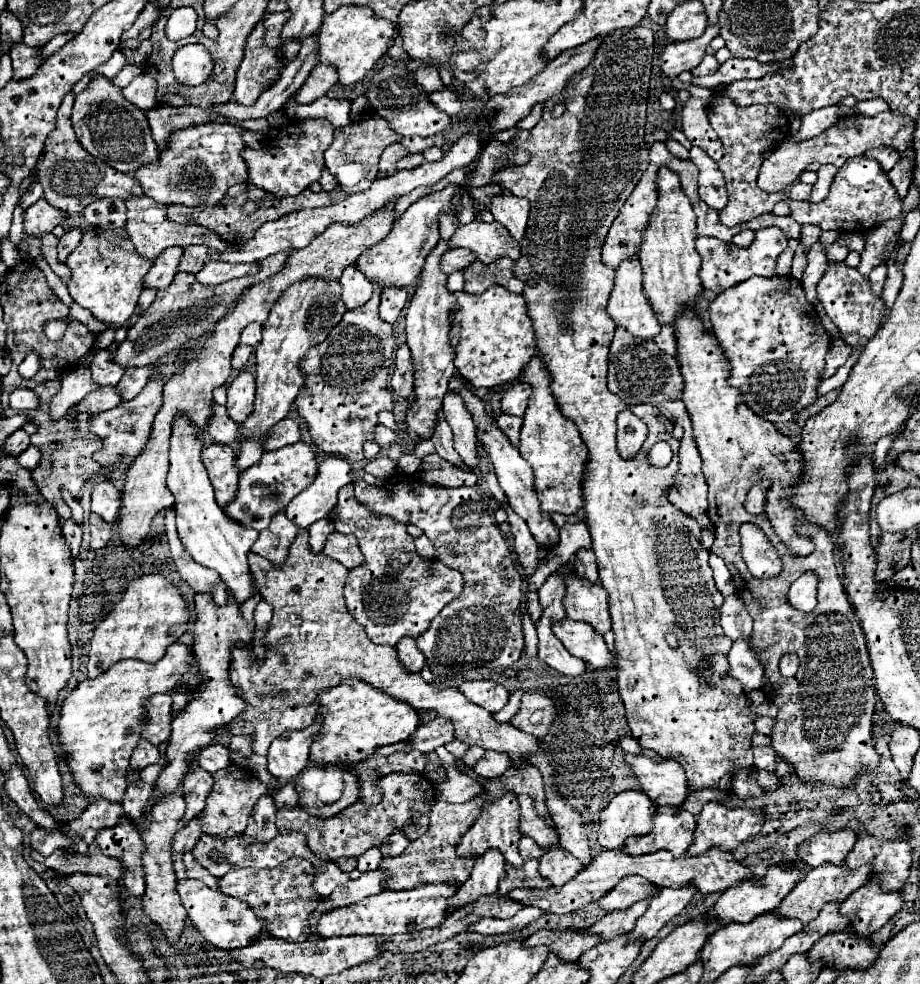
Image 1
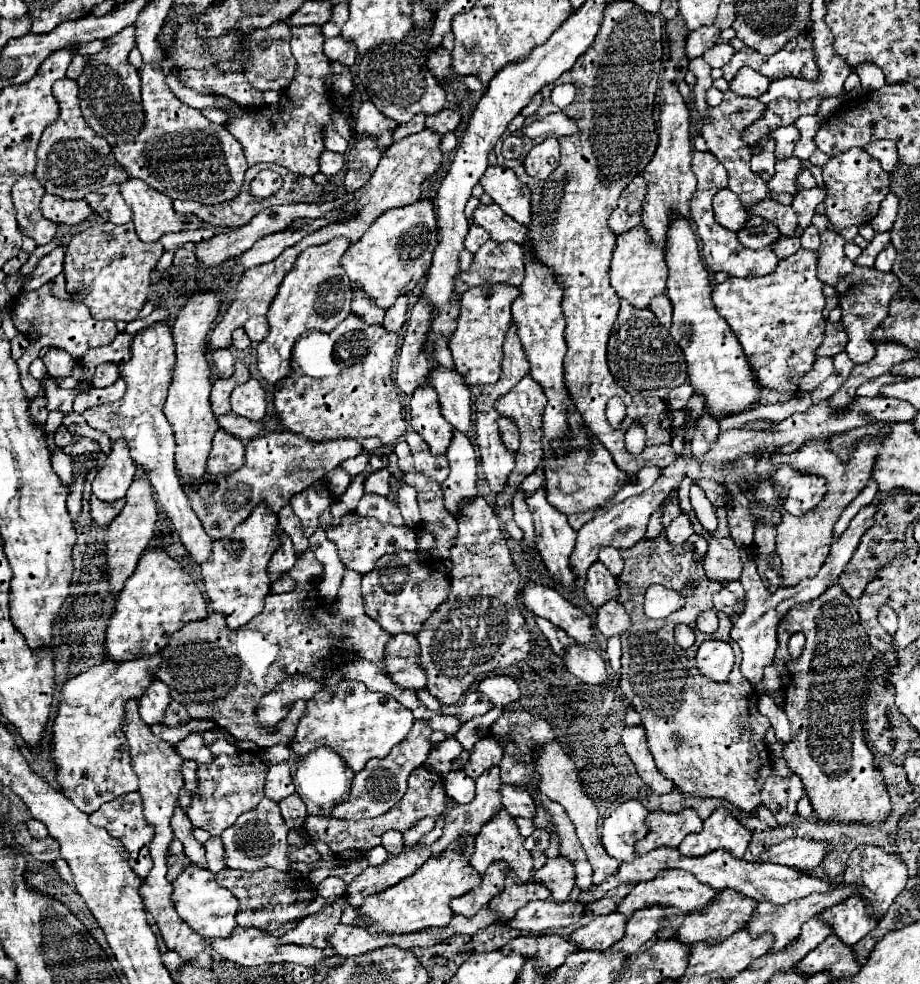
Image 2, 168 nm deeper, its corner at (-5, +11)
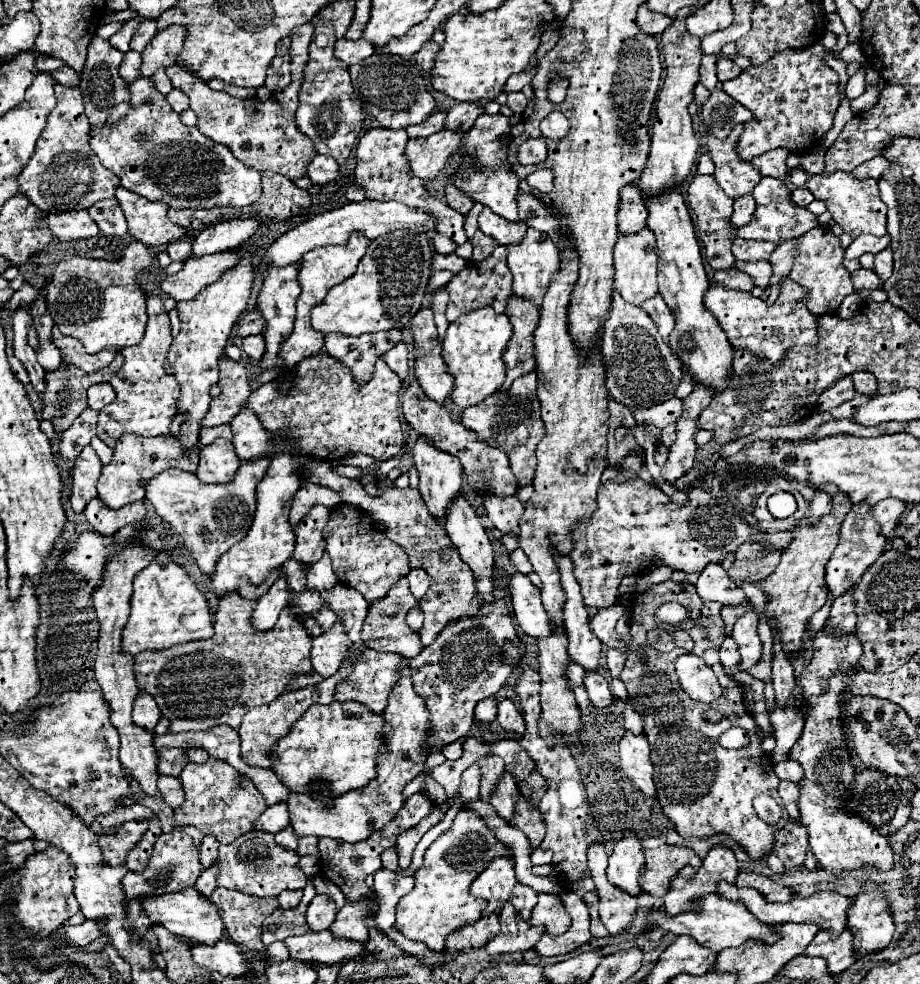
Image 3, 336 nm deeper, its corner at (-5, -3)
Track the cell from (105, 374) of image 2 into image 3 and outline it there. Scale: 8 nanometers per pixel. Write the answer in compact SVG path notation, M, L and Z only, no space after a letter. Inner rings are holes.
M93 384L87 392L89 396L89 408L93 410L101 410L107 404L111 404L115 400L115 390L111 388L111 384Z

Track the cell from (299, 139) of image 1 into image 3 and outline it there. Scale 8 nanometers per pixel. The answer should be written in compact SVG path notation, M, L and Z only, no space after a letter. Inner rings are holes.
M303 24L291 32L291 74L293 80L285 92L271 96L267 102L259 98L253 100L237 100L227 92L215 92L207 88L207 84L191 72L181 70L179 66L167 68L167 74L175 88L183 90L191 100L191 110L199 116L197 128L201 134L211 140L225 144L235 158L239 158L245 166L255 168L257 172L277 172L287 176L289 180L297 180L307 176L307 166L311 158L317 154L313 142L297 128L295 112L299 108L299 90L305 78L305 68L309 64L309 44L313 40L313 24Z

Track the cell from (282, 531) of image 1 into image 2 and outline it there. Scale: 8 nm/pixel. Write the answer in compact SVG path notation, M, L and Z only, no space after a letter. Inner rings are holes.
M281 532L281 546L275 550L275 554L273 554L271 562L269 562L269 568L267 568L271 582L281 580L281 576L283 576L287 570L291 570L293 564L295 564L295 552L293 552L293 546L291 546L287 534Z

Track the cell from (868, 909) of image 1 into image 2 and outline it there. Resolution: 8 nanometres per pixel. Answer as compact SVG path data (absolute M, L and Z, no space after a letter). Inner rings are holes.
M851 896L843 904L823 910L821 918L845 946L855 946L877 926L877 920L867 916L867 906L861 896Z

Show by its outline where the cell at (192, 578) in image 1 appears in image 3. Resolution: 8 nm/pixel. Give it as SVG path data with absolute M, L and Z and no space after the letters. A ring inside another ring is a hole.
M149 296L147 314L149 320L141 344L121 350L121 354L125 356L125 364L109 382L117 392L117 398L113 404L105 406L99 412L97 438L107 440L109 446L115 446L115 440L123 434L167 436L171 420L177 414L177 408L173 408L173 396L177 396L177 382L173 382L173 376L169 376L163 368L163 362L167 360L167 350L173 342L169 316L163 310L163 300L157 296Z

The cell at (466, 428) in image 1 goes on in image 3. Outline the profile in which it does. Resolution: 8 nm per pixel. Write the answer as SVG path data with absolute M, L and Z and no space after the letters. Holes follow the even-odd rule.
M421 308L411 320L411 332L415 340L415 376L423 392L437 404L451 402L453 376L441 358L441 346L437 344L437 328L431 308Z

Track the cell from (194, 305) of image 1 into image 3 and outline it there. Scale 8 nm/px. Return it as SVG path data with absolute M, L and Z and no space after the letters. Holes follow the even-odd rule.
M121 352L115 356L115 360L107 368L103 368L101 372L91 372L91 374L81 372L79 368L73 368L73 364L63 362L57 372L51 372L51 374L45 376L47 390L45 390L45 398L43 398L43 404L45 404L43 418L53 422L57 434L63 434L73 424L73 420L87 408L87 390L89 390L89 386L99 384L99 382L109 382L113 378L113 374L121 368L121 364L123 364L123 354Z

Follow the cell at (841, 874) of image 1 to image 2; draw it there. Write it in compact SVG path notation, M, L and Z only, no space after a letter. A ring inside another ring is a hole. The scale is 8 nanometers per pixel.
M843 882L835 884L835 890L827 892L827 894L811 894L807 898L801 898L801 900L793 900L793 902L787 902L783 906L775 906L771 902L761 902L757 904L757 910L753 910L749 922L745 924L745 930L749 930L749 936L751 938L757 938L759 934L771 934L775 940L773 940L773 946L771 946L771 952L779 952L781 948L785 948L793 938L797 938L799 930L801 930L801 924L805 924L807 920L811 920L813 916L817 916L819 912L823 912L825 908L831 908L835 904L841 904L845 902L845 898L853 896L857 888L855 886L847 886Z

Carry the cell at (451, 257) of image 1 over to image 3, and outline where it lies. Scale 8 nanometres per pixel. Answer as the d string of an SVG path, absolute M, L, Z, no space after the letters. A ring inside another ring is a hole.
M475 232L475 236L471 238L471 244L473 244L473 256L471 256L471 260L473 262L481 262L481 260L485 260L495 248L497 248L497 242L493 240L493 238L489 238L489 236L485 236L483 232Z

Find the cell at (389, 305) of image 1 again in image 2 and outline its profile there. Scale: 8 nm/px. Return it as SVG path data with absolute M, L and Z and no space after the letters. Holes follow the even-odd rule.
M399 296L395 306L385 312L385 322L383 322L385 330L389 330L393 334L401 332L405 318L407 318L407 304L409 304L409 296Z

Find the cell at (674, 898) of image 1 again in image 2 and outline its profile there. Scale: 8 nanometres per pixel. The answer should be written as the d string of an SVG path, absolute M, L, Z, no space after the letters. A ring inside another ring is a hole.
M647 906L639 912L635 912L627 920L623 938L617 940L611 946L611 950L623 952L627 958L631 958L647 940L651 940L655 936L655 932L659 930L659 926L663 922L663 912L665 912L665 908L661 908L661 906Z

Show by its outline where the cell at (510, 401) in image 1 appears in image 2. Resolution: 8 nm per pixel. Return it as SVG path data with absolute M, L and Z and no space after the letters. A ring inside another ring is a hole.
M527 374L523 380L517 382L517 386L513 386L513 390L509 390L509 394L501 396L497 400L497 412L505 418L509 418L511 422L517 424L519 428L519 436L521 436L521 444L519 444L519 450L515 452L515 470L513 474L509 476L509 486L519 486L521 480L525 476L529 476L531 472L535 472L537 464L541 462L541 438L543 438L543 432L541 432L541 418L543 418L543 410L545 410L545 394L543 394L543 388Z

